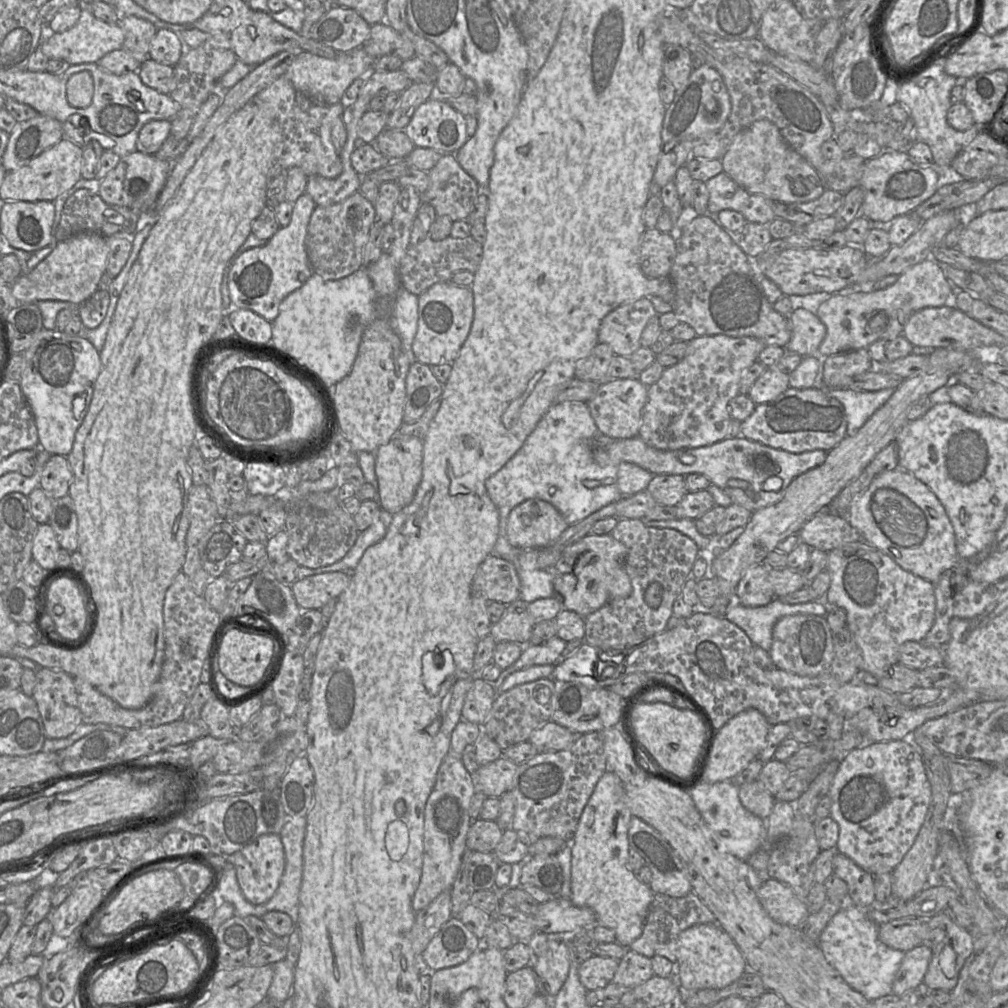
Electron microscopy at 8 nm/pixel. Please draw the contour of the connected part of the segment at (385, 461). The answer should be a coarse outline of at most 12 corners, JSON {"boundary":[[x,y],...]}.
{"boundary":[[397,434],[375,451],[377,500],[395,515],[423,476],[423,440]]}

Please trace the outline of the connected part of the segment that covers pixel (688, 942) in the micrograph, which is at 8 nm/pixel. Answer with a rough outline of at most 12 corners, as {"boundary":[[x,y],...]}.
{"boundary":[[717,923],[678,936],[684,992],[725,988],[747,969]]}

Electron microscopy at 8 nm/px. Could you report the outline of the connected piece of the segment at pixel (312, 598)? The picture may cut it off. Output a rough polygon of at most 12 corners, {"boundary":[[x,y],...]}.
{"boundary":[[333,571],[297,580],[302,610],[321,610],[348,588],[351,573]]}

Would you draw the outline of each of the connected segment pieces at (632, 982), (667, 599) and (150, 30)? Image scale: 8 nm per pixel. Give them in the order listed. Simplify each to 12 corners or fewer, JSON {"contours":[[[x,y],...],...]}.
{"contours":[[[630,949],[612,983],[634,988],[654,976],[650,958]],[[619,519],[632,592],[585,617],[627,651],[663,632],[699,556],[688,536]],[[136,16],[121,17],[122,49],[150,59],[156,26]]]}

